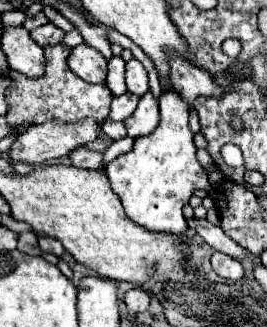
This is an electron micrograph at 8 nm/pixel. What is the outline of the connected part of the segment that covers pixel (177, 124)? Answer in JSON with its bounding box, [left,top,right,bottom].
[106,89,210,235]

